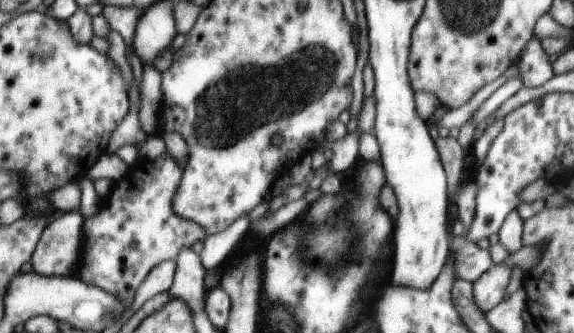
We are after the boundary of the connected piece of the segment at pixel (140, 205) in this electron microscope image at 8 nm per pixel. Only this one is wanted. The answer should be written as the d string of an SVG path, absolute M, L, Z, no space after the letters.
M165 150L155 160L146 161L137 156L127 170L119 174L111 195L103 202L103 207L97 207L97 213L85 217L85 240L83 243L82 263L76 276L87 285L95 285L117 299L123 305L131 305L135 287L141 285L141 279L147 271L161 261L175 259L181 249L189 249L197 241L203 242L205 229L191 220L181 219L171 211L171 199L181 179L182 169Z

